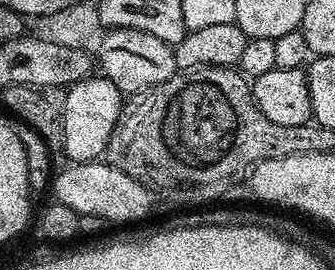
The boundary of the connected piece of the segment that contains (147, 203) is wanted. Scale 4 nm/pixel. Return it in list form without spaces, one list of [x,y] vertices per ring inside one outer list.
[[[92,161],[90,163],[71,163],[63,172],[56,174],[53,179],[53,191],[55,187],[54,202],[61,205],[69,205],[79,216],[92,214],[103,217],[108,224],[131,223],[134,219],[143,219],[151,211],[152,192],[148,191],[143,184],[138,183],[129,173],[121,173],[121,169],[111,166],[106,161]]]

